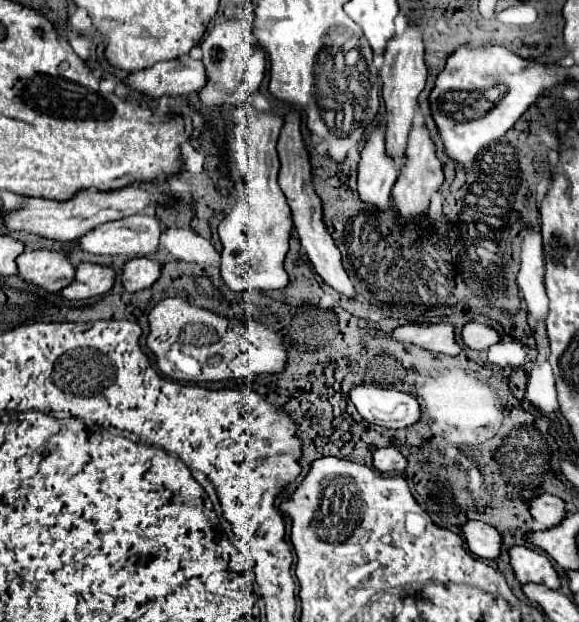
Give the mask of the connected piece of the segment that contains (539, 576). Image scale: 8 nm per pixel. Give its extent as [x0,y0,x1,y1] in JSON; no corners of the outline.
[511,547,561,589]

